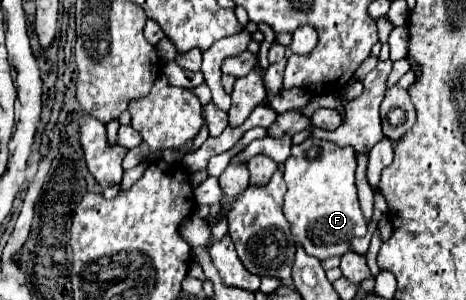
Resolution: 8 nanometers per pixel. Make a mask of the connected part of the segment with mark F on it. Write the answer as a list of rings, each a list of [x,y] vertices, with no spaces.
[[[307,138],[299,146],[293,146],[291,156],[285,162],[285,218],[305,252],[319,260],[345,254],[353,238],[363,238],[367,234],[367,224],[357,198],[355,168],[357,156],[353,148],[341,148],[329,140],[317,138]]]

